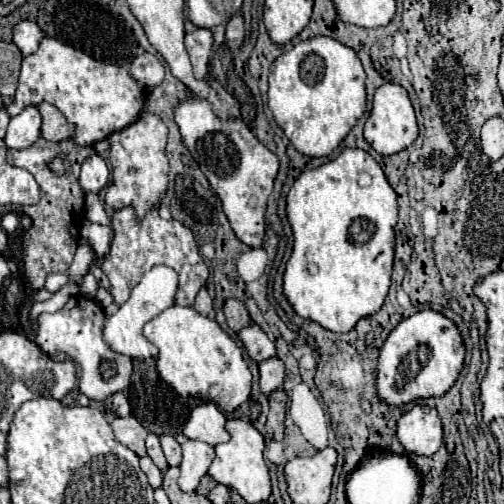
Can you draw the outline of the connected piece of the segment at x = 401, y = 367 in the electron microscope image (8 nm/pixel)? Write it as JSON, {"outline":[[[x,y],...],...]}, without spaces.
{"outline":[[[432,309],[400,321],[380,347],[376,367],[376,393],[380,403],[390,407],[402,407],[416,399],[440,397],[456,381],[464,365],[464,345],[456,325],[442,313]]]}

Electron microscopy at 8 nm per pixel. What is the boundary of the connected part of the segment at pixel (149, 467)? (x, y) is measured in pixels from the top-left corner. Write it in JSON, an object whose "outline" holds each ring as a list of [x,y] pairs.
{"outline":[[[142,457],[142,459],[140,459],[140,469],[146,473],[148,483],[150,483],[154,489],[162,487],[162,473],[160,473],[160,469],[150,461],[150,457]]]}

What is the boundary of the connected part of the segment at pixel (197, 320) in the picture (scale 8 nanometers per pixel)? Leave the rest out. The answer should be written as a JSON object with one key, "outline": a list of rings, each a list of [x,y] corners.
{"outline":[[[172,305],[144,325],[144,337],[160,351],[156,361],[160,379],[178,395],[216,403],[222,411],[234,411],[250,397],[252,375],[242,349],[214,319],[202,317],[192,307]]]}

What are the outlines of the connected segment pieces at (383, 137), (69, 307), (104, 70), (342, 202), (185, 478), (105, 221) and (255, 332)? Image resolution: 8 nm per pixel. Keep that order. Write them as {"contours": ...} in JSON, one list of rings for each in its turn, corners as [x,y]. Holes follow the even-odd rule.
{"contours":[[[[386,83],[378,87],[372,101],[372,111],[364,125],[364,139],[370,143],[370,147],[380,155],[394,155],[406,149],[408,145],[412,145],[416,137],[418,137],[418,123],[408,93],[394,83]]],[[[70,297],[68,303],[56,311],[54,315],[40,315],[38,317],[38,335],[36,343],[42,347],[46,355],[52,353],[66,353],[80,365],[80,393],[84,393],[88,399],[104,401],[106,397],[124,391],[130,383],[132,373],[132,359],[122,357],[120,353],[114,353],[112,349],[106,349],[106,343],[102,341],[102,325],[106,323],[104,309],[96,301],[88,301],[84,297]]],[[[44,37],[38,51],[22,59],[20,81],[12,105],[36,105],[48,101],[74,125],[72,141],[76,145],[94,145],[140,117],[144,107],[142,93],[144,91],[126,69],[96,61],[70,45]]],[[[344,149],[334,161],[324,163],[324,165],[312,169],[312,171],[306,171],[294,181],[294,185],[292,185],[292,189],[290,189],[288,197],[286,197],[286,215],[288,215],[288,221],[290,221],[292,233],[294,233],[292,255],[290,255],[290,259],[286,263],[286,271],[284,271],[284,295],[286,295],[288,303],[292,305],[292,309],[300,317],[314,321],[314,323],[322,325],[328,331],[348,333],[350,329],[354,329],[358,319],[370,317],[382,307],[382,303],[386,299],[386,293],[388,293],[388,287],[390,287],[390,273],[392,273],[392,261],[394,261],[394,225],[398,221],[398,205],[396,205],[394,189],[388,185],[380,165],[366,151],[362,151],[362,149]],[[308,265],[316,265],[316,273],[310,273]]],[[[186,441],[182,445],[182,463],[180,463],[180,479],[178,485],[184,493],[194,491],[200,479],[206,475],[210,461],[214,459],[214,447],[202,441]]],[[[88,193],[86,195],[86,217],[98,225],[110,227],[110,217],[104,211],[104,203],[100,201],[98,193]]],[[[250,323],[246,329],[242,329],[242,333],[238,333],[238,337],[242,339],[242,345],[246,347],[246,353],[252,361],[262,363],[270,357],[276,357],[274,343],[266,337],[266,333],[258,325]]]]}

